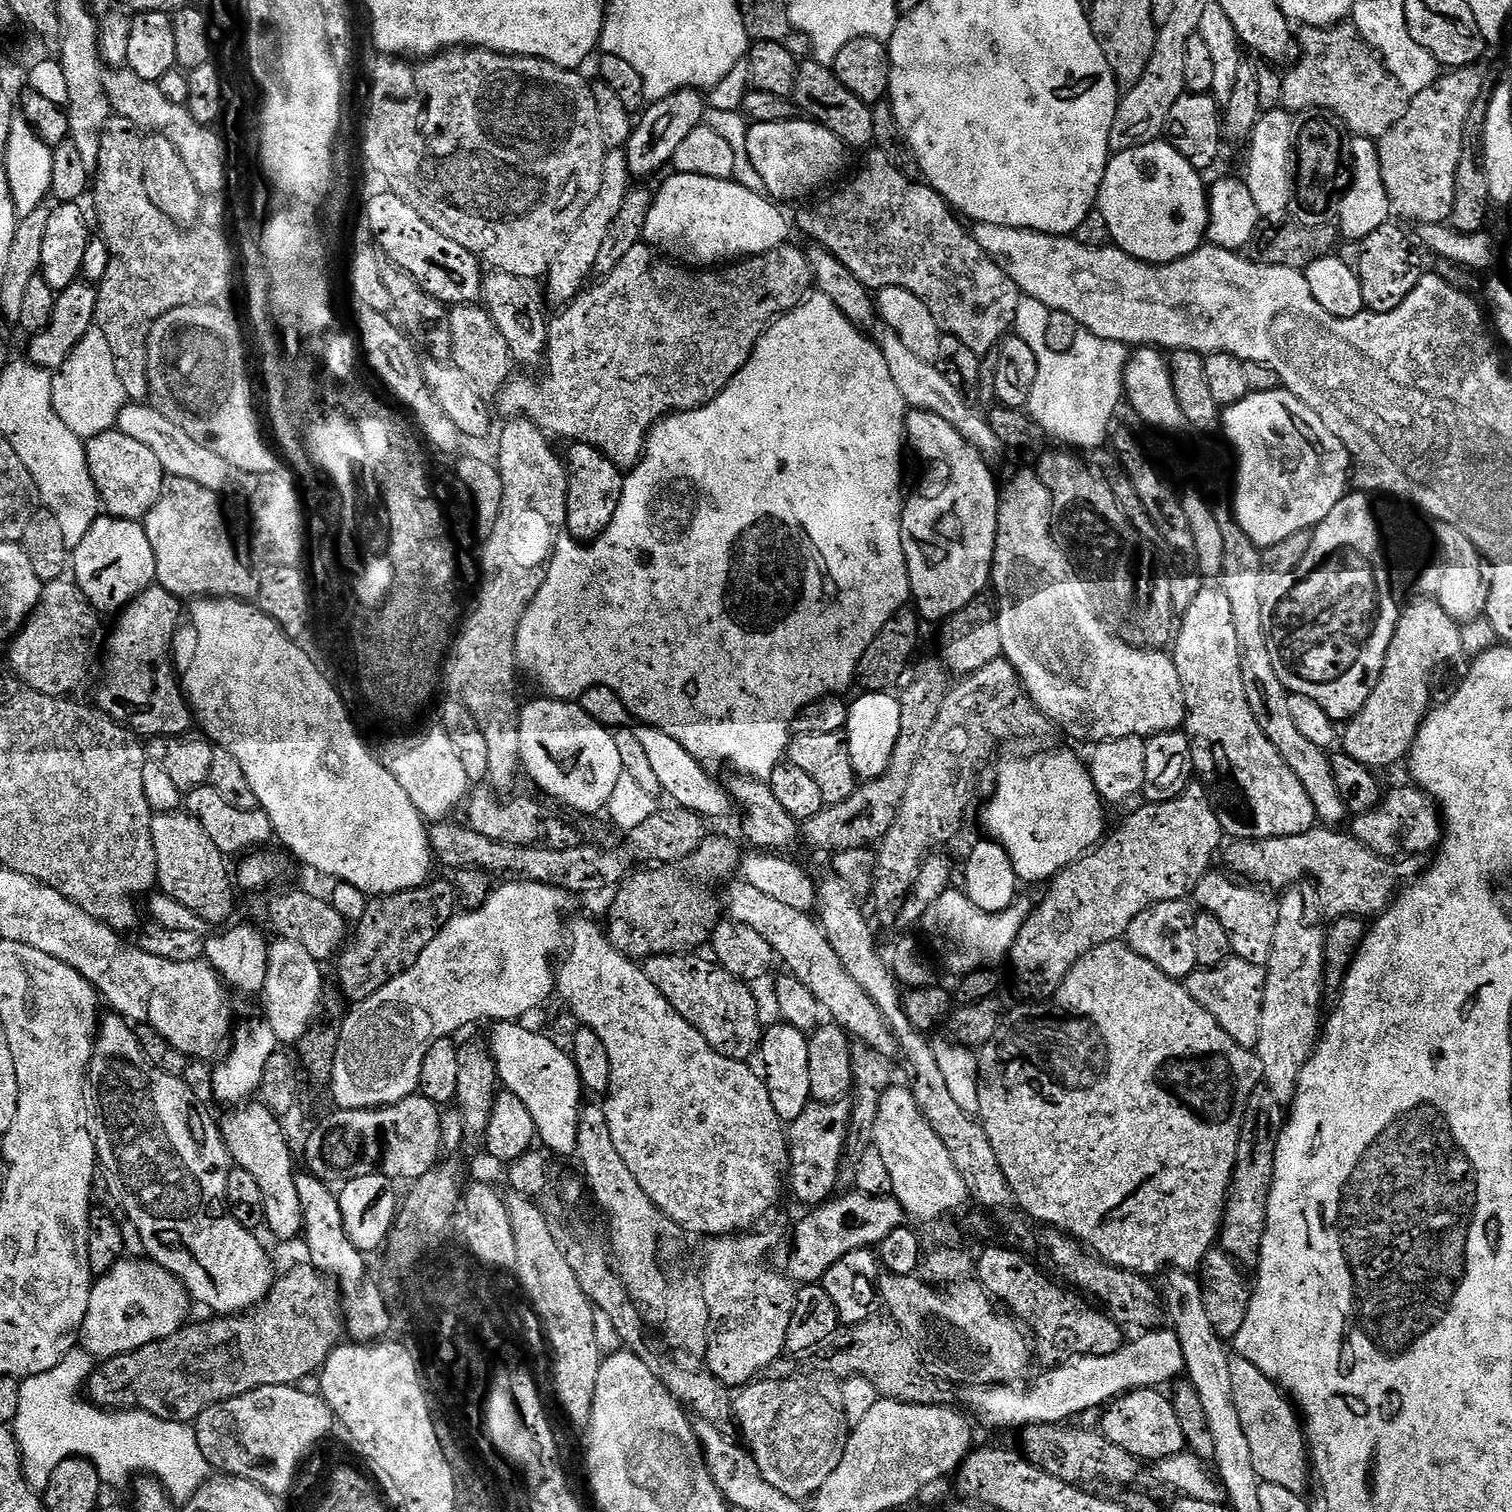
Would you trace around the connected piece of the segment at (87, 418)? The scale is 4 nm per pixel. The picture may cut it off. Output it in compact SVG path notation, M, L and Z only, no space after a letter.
M97 327L89 332L74 346L70 358L61 368L55 369L52 378L52 408L70 426L75 436L87 442L103 432L111 432L116 428L116 419L126 403L122 390L122 382L118 378L118 370L114 370L114 350L110 350L110 342Z

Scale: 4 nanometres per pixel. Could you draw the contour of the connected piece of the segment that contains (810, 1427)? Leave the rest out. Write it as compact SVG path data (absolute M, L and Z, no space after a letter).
M827 1374L796 1375L790 1377L789 1380L780 1381L764 1378L759 1382L753 1382L741 1387L734 1396L734 1420L738 1425L738 1432L740 1428L741 1434L744 1435L745 1442L743 1441L743 1443L746 1445L752 1460L756 1463L762 1478L766 1482L770 1482L770 1486L774 1486L774 1490L780 1490L784 1496L789 1496L799 1502L804 1502L814 1497L822 1484L826 1482L826 1478L829 1478L830 1474L833 1474L834 1470L837 1469L838 1462L842 1461L846 1439L846 1421L842 1410L842 1394L840 1393L839 1383Z

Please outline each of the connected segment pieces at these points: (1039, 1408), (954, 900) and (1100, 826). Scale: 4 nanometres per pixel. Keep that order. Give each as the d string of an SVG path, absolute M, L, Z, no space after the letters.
M1162 1329L1141 1333L1140 1338L1127 1341L1114 1354L1071 1355L1064 1364L1040 1375L1028 1388L1022 1384L972 1384L965 1385L958 1398L972 1412L971 1417L988 1428L1065 1423L1072 1416L1105 1407L1128 1391L1158 1388L1179 1379L1185 1373L1181 1343L1172 1329Z
M949 890L939 896L926 910L922 929L928 935L940 960L955 974L977 972L980 968L992 968L1000 959L1007 957L1018 938L1018 930L1026 922L1030 904L1023 898L1017 899L1012 907L1001 912L987 912L970 902L967 892Z
M1064 748L1040 752L1029 760L1006 761L996 784L996 793L984 808L985 833L1004 847L1021 881L1051 881L1106 835L1106 804L1094 786L1089 765Z

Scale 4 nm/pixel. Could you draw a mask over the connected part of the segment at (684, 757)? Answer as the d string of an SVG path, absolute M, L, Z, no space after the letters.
M639 725L635 733L654 774L657 775L661 791L665 797L672 799L677 807L691 810L708 820L724 818L734 812L734 801L728 795L727 789L712 780L705 765L694 759L674 738L648 725Z

